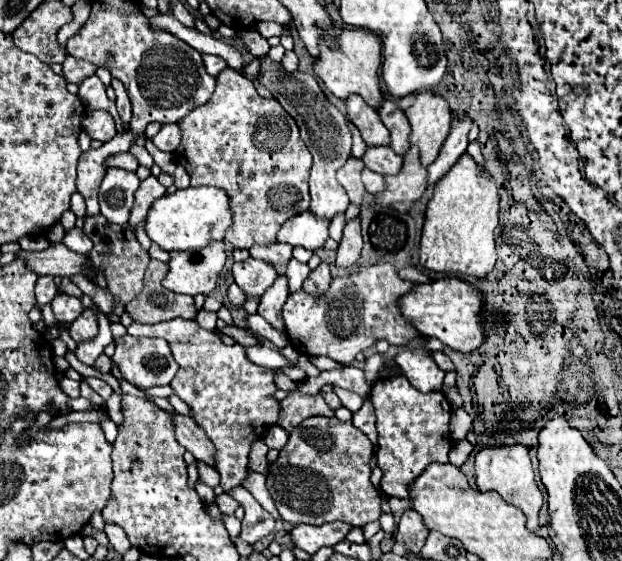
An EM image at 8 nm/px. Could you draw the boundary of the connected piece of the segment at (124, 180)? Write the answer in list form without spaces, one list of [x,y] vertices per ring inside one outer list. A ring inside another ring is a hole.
[[[110,168],[100,186],[100,212],[112,224],[126,224],[140,180],[136,172]]]

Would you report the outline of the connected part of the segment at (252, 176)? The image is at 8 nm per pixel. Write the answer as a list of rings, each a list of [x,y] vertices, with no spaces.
[[[224,68],[216,76],[214,96],[204,106],[192,110],[186,118],[182,118],[178,126],[182,130],[182,142],[172,158],[186,168],[192,178],[192,186],[214,186],[228,194],[232,226],[226,230],[224,240],[234,248],[250,250],[254,244],[272,244],[280,226],[288,218],[308,210],[308,174],[312,166],[312,154],[304,146],[294,118],[280,106],[280,102],[276,102],[276,98],[262,98],[256,92],[254,84],[242,74],[236,74],[236,70]]]

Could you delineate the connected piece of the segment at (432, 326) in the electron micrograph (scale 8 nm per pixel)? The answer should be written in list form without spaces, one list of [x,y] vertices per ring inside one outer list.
[[[440,278],[428,284],[416,284],[416,288],[406,292],[398,300],[398,306],[406,322],[412,324],[422,336],[438,338],[444,346],[452,350],[472,352],[484,342],[484,334],[478,318],[482,306],[480,292],[458,278]]]

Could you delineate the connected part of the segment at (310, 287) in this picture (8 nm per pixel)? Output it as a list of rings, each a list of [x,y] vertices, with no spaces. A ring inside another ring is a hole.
[[[322,262],[314,272],[310,272],[310,276],[304,280],[302,284],[302,290],[312,294],[312,296],[324,296],[326,290],[328,290],[328,284],[332,282],[332,276],[330,276],[330,270],[328,266]]]

